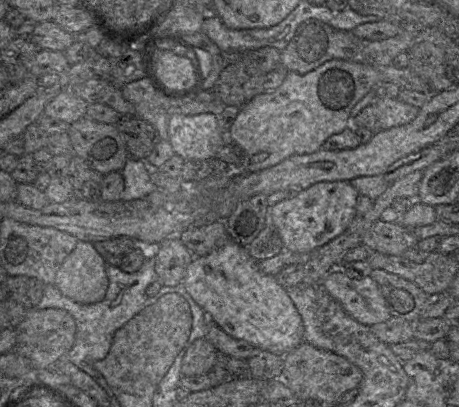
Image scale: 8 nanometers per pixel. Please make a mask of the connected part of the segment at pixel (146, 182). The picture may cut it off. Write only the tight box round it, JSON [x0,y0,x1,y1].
[120,157,157,201]

